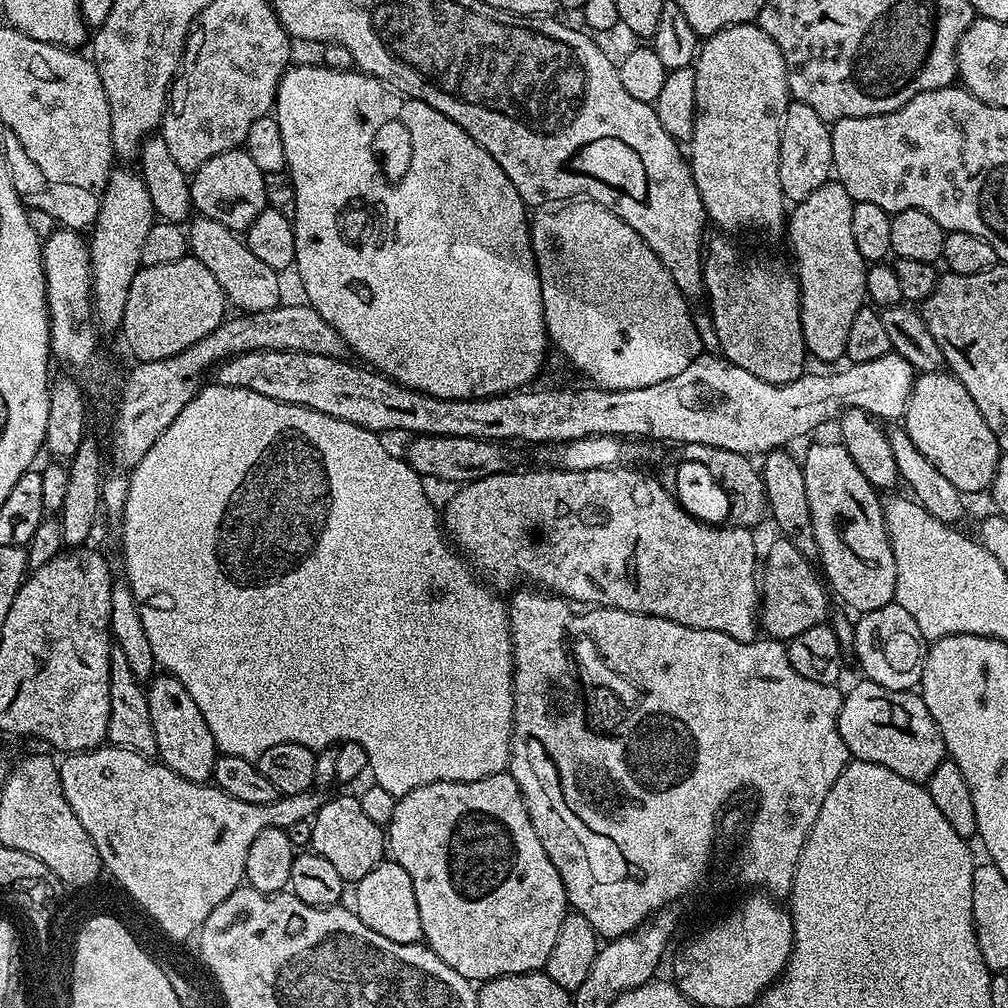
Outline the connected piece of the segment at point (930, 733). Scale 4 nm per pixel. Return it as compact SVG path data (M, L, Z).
M864 678L861 681L861 684L854 685L849 692L845 691L840 701L838 730L842 734L842 742L846 742L849 757L886 766L886 770L894 770L894 774L902 774L902 778L910 782L924 784L946 759L944 739L930 710L926 710L924 699L915 691L886 690L873 680Z

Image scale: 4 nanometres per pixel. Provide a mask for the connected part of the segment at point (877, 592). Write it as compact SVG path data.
M839 442L810 445L808 453L802 456L802 467L806 478L806 499L810 501L810 518L814 522L814 538L820 551L818 564L827 587L835 595L837 592L856 614L893 603L896 598L896 563L877 489L866 482L866 474L854 466L854 458L850 458Z

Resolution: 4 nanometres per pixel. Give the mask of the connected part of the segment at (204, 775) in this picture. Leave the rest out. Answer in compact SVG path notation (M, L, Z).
M167 674L157 675L147 685L146 691L159 763L195 784L211 781L218 749L214 734L210 734L210 726L206 726L206 718L202 718L202 710L198 710L198 702L190 698L186 686L182 686L176 676Z

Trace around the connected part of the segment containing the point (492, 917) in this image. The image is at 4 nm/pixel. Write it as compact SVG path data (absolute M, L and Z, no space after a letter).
M505 770L466 782L439 780L410 790L394 806L394 818L386 828L386 848L391 859L410 874L427 947L450 970L458 970L464 980L483 982L543 969L570 905L562 878L546 850L542 850L511 772Z

